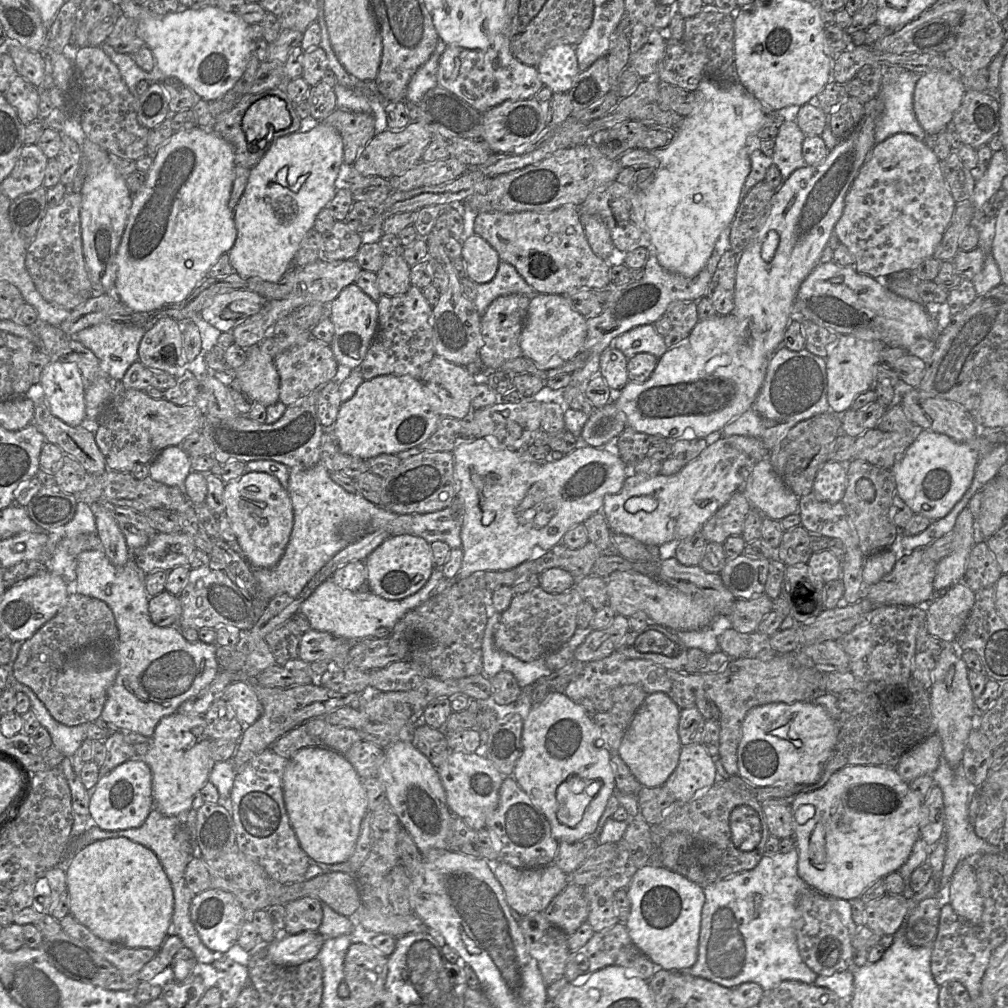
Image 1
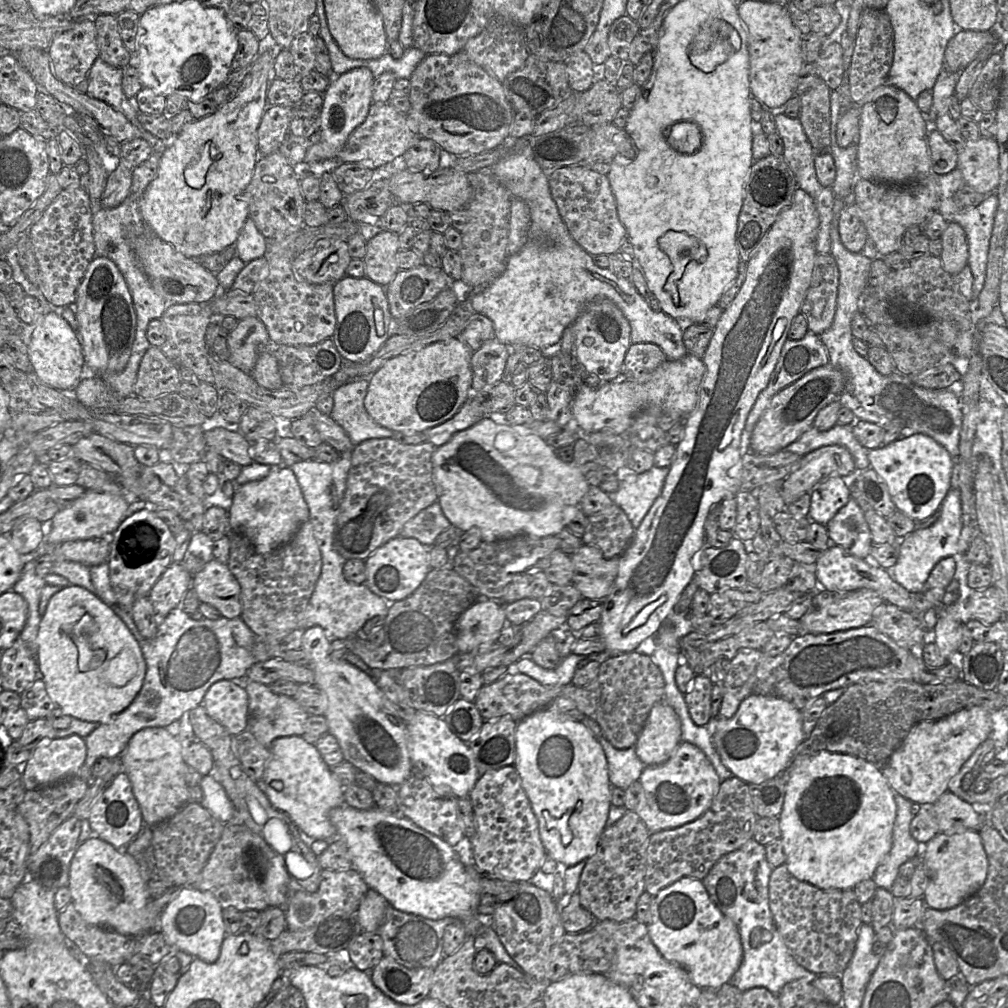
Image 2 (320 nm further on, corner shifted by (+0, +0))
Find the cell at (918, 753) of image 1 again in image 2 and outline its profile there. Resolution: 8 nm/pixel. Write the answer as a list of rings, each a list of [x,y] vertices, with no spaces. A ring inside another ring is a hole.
[[[981,706],[961,709],[947,717],[916,724],[882,767],[890,787],[925,808],[948,790],[948,783],[992,732],[991,712]]]

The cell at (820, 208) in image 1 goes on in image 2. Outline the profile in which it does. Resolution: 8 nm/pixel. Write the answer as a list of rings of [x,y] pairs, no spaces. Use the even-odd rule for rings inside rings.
[[[797,188],[793,194],[791,205],[780,213],[775,223],[768,230],[760,245],[753,253],[750,260],[747,262],[747,272],[744,283],[738,294],[731,302],[731,304],[723,310],[719,321],[717,322],[713,335],[710,339],[709,345],[702,357],[705,371],[699,388],[698,401],[693,411],[686,416],[684,420],[685,432],[684,438],[676,446],[676,455],[673,463],[670,466],[669,474],[665,480],[664,487],[655,500],[652,507],[642,520],[640,526],[636,528],[633,539],[624,553],[618,558],[619,569],[614,582],[614,586],[610,594],[604,599],[604,609],[601,614],[600,623],[602,627],[601,641],[604,642],[606,652],[611,655],[620,655],[623,653],[633,652],[638,647],[647,647],[646,644],[651,641],[657,634],[666,619],[672,613],[680,594],[686,586],[693,580],[696,571],[696,558],[699,552],[706,545],[706,538],[704,532],[704,524],[708,517],[710,507],[715,502],[736,497],[736,494],[741,490],[741,475],[742,475],[742,431],[745,427],[745,422],[748,414],[754,405],[759,393],[768,385],[770,376],[779,359],[782,347],[788,339],[788,332],[791,327],[794,317],[800,312],[802,302],[805,294],[810,286],[812,279],[812,272],[814,268],[815,257],[818,254],[815,248],[816,236],[819,228],[819,216],[813,199],[804,190]]]

